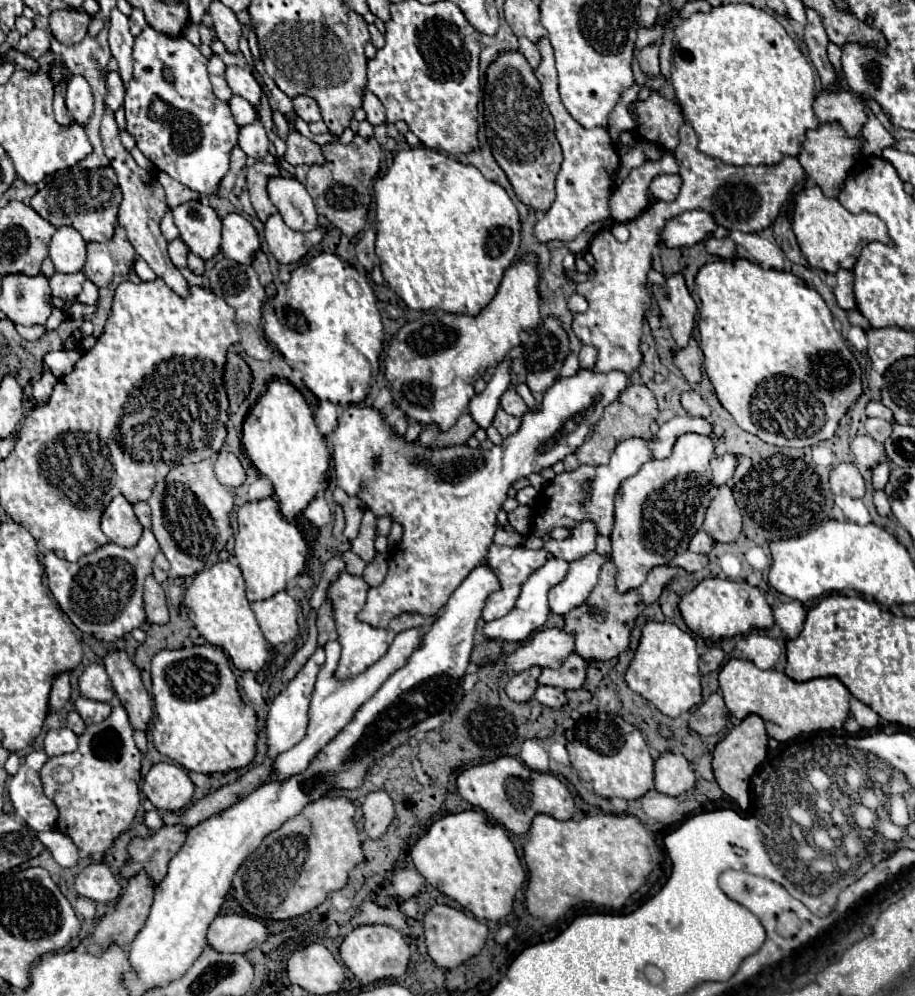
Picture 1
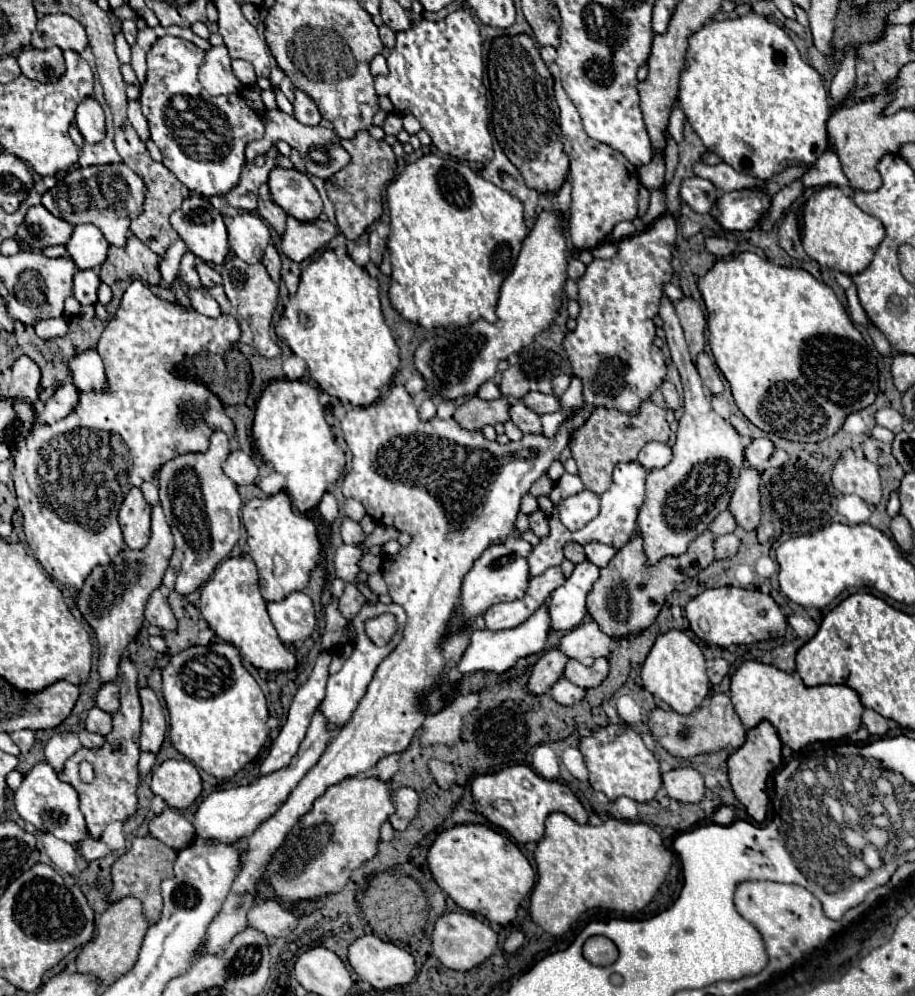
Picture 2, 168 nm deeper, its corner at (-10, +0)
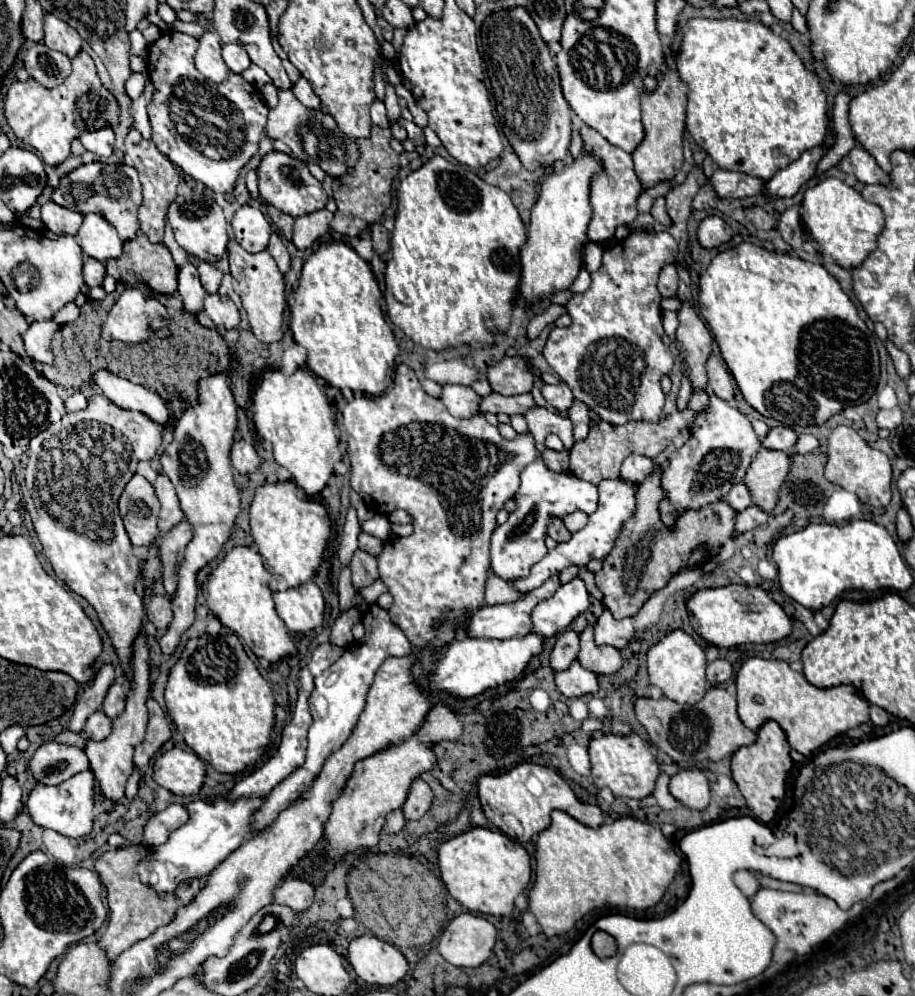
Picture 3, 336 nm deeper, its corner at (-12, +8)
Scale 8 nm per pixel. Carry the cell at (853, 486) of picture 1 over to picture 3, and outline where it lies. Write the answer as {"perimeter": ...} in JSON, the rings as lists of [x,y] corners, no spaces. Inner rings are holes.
{"perimeter":[[[837,427],[829,437],[827,447],[827,465],[825,465],[825,477],[855,493],[863,503],[871,507],[887,507],[891,501],[891,463],[889,457],[877,449],[871,449],[853,427]]]}

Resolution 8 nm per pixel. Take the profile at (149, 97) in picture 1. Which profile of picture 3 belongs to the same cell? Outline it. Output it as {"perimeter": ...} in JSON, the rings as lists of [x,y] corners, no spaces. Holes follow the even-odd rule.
{"perimeter":[[[167,31],[155,43],[149,45],[147,71],[155,85],[155,95],[147,105],[147,113],[153,127],[153,143],[157,149],[175,165],[183,169],[185,175],[193,177],[199,183],[205,183],[211,191],[217,193],[233,193],[237,177],[243,167],[257,153],[257,145],[267,125],[267,105],[263,103],[259,91],[247,83],[241,75],[229,75],[225,83],[211,83],[195,69],[193,57],[199,41],[187,33]]]}

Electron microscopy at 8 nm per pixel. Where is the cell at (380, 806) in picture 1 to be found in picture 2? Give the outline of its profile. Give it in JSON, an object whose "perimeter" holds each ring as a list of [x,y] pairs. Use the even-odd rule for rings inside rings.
{"perimeter":[[[401,787],[395,793],[395,809],[397,813],[389,817],[395,831],[403,831],[419,813],[419,793],[409,787]]]}

